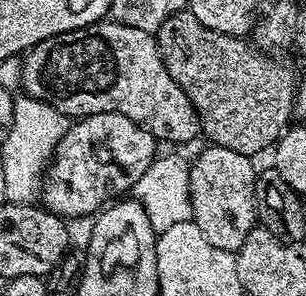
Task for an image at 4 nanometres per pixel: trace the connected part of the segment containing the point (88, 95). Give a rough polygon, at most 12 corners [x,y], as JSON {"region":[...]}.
{"region":[[112,19],[25,50],[24,96],[198,136],[156,36]]}

